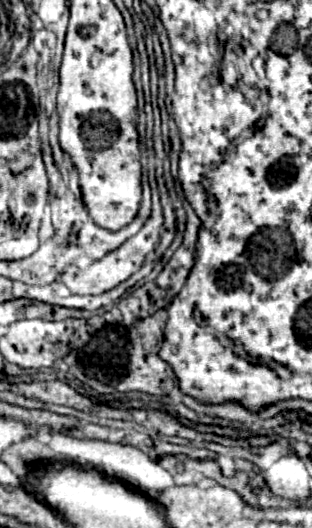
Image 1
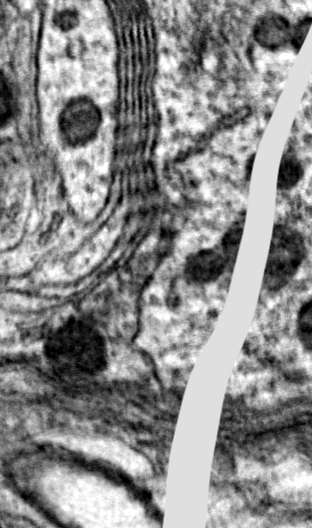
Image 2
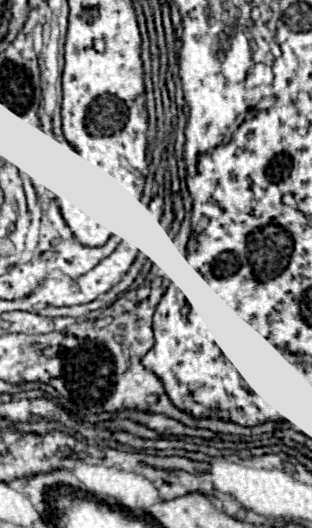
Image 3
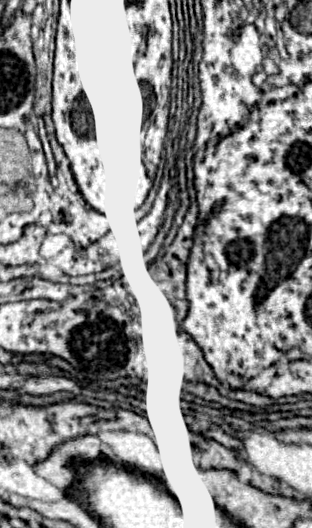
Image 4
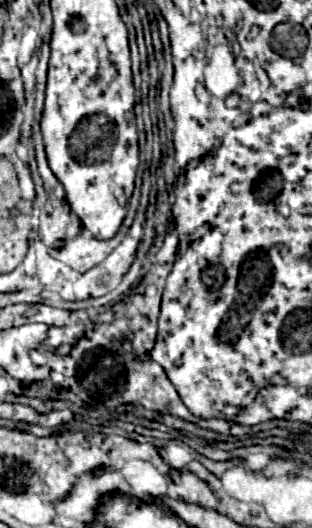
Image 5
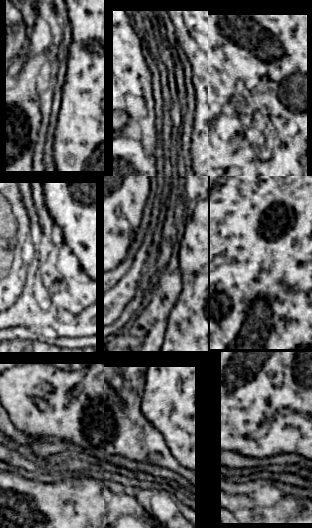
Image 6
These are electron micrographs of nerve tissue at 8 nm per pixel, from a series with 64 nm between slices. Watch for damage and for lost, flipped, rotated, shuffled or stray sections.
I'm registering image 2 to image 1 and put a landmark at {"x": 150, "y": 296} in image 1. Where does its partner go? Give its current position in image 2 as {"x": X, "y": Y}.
{"x": 122, "y": 281}

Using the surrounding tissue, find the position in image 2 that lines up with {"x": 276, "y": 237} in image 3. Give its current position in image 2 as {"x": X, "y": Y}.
{"x": 281, "y": 249}

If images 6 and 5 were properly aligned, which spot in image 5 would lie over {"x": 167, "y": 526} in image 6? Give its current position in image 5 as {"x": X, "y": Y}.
{"x": 182, "y": 479}

